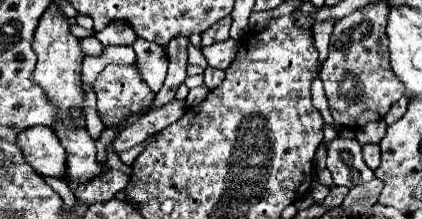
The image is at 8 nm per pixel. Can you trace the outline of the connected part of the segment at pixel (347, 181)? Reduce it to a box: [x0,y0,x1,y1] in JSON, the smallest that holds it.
[327,138,375,188]

